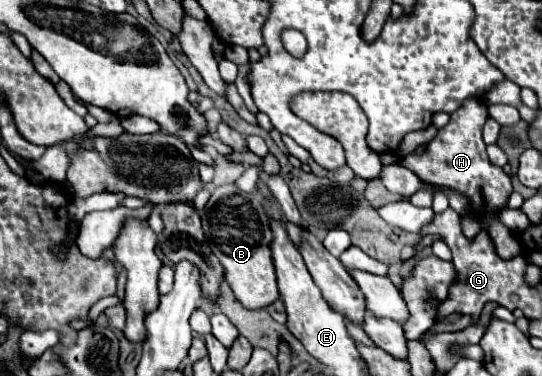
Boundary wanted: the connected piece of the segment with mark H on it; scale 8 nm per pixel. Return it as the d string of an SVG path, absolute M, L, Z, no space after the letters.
M466 101L462 109L450 115L448 125L438 129L436 137L428 143L428 149L424 153L406 155L404 159L400 159L400 165L408 167L428 183L454 187L456 191L468 195L474 209L480 213L498 213L512 193L512 183L504 169L492 165L486 155L486 145L482 141L482 129L486 119L488 109L484 101Z

